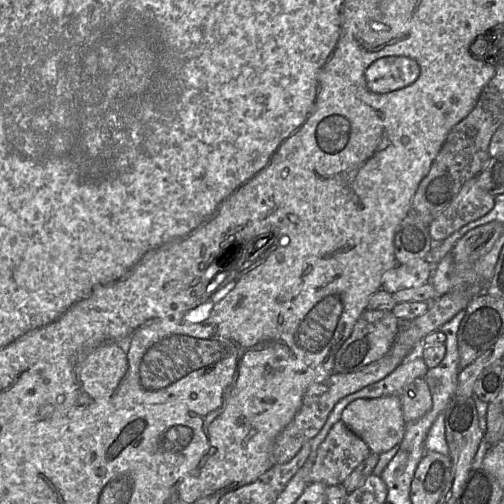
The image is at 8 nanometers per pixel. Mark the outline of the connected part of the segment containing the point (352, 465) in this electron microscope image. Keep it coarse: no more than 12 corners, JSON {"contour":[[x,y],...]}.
{"contour":[[340,420],[317,448],[310,482],[341,485],[370,453]]}

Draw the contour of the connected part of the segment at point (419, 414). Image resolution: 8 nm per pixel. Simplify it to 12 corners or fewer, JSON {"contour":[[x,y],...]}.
{"contour":[[416,378],[400,394],[406,423],[422,418],[433,404],[424,378]]}

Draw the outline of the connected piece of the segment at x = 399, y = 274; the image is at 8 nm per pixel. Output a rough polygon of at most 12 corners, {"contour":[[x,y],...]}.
{"contour":[[425,259],[397,264],[382,275],[381,288],[395,293],[430,281]]}

